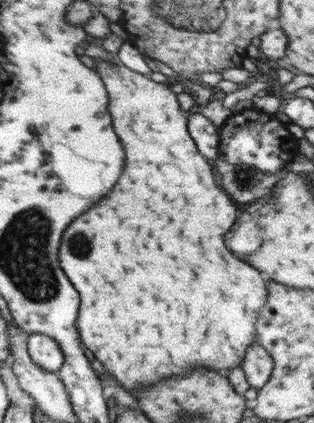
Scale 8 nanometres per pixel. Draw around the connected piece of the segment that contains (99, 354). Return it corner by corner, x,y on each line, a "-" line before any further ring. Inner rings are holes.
113,56
113,61
111,62
94,58
94,69
106,85
109,97
108,108
111,116
113,116
113,128
115,128
115,134
119,136
119,140
121,140
121,144
125,148
125,168
123,168
123,176
113,186
113,190
67,226
58,248
61,270
63,270
65,276
67,276
75,290
80,294
80,307
76,327
81,336
81,343
93,352
95,358
101,362
107,371
107,374
113,376
123,388
127,388
129,393
137,390
137,388
141,388
141,386
151,386
151,384
155,384
155,382
159,382
159,380
163,380
167,376
183,374
185,370
201,368
201,366
203,368
213,368
213,371
226,375
231,368
241,367
247,348
251,344
257,343
257,332
255,331
256,318
259,316
259,311
263,308
263,305
267,302
268,292
265,292
267,281
263,280
261,272
251,268
249,264
241,262
239,258
235,258
227,250
227,246
223,242
223,236
229,232
233,222
239,220
239,216
243,214
243,210
247,206
255,203
243,204
236,202
233,204
231,198
227,202
227,194
217,186
209,162
197,152
195,142
189,136
191,132
187,132
188,118
186,114
181,112
177,98
178,89
170,88
166,83
155,82
149,75
129,69
115,56

